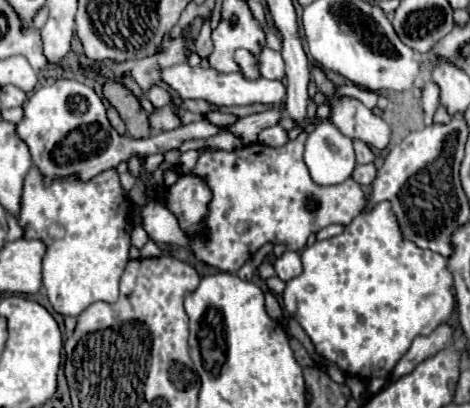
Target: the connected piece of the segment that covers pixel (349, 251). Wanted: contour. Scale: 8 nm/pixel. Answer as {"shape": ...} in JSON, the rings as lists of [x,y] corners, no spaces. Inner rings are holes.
{"shape":[[[384,200],[384,202],[378,202],[372,210],[360,212],[360,214],[344,228],[342,234],[332,236],[332,238],[322,240],[322,242],[314,242],[312,246],[308,246],[308,248],[302,252],[302,264],[304,264],[304,272],[302,272],[298,278],[294,278],[294,280],[290,280],[290,282],[286,284],[286,290],[284,290],[284,294],[282,294],[284,308],[286,308],[286,312],[288,312],[290,316],[294,316],[294,318],[300,322],[300,326],[304,328],[304,332],[310,336],[310,340],[312,340],[312,344],[314,344],[314,350],[316,350],[322,358],[326,358],[328,362],[336,364],[336,366],[338,366],[344,374],[348,374],[348,376],[358,376],[358,378],[364,378],[364,380],[370,380],[370,378],[386,378],[386,376],[392,372],[392,368],[396,366],[396,362],[406,354],[406,350],[410,348],[412,340],[414,340],[416,336],[428,336],[430,332],[434,332],[440,324],[444,324],[444,322],[450,318],[450,314],[452,314],[452,310],[454,310],[452,276],[450,276],[450,272],[448,272],[448,268],[446,268],[446,258],[440,256],[440,254],[436,254],[436,252],[432,254],[430,250],[422,250],[422,248],[418,248],[412,240],[406,240],[406,238],[402,236],[402,230],[400,230],[400,224],[398,224],[396,214],[394,214],[394,210],[392,210],[392,204],[386,202],[386,200]]]}

